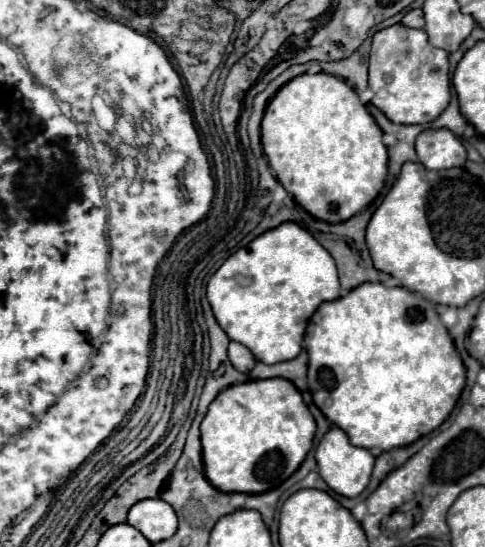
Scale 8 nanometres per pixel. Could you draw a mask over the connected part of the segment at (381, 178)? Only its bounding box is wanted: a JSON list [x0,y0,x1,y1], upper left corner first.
[261,73,387,223]

